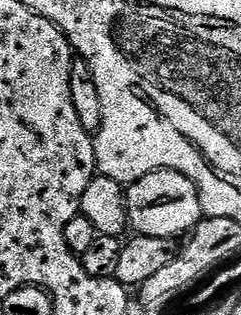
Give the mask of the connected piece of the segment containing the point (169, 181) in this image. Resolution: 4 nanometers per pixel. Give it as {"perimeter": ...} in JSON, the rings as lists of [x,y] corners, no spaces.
{"perimeter":[[[156,170],[147,176],[143,176],[139,180],[128,183],[125,192],[125,207],[129,210],[129,225],[137,234],[142,234],[143,236],[159,236],[160,238],[171,238],[174,240],[180,239],[180,234],[188,235],[201,222],[203,217],[201,212],[201,193],[197,191],[197,185],[195,185],[195,183],[193,183],[187,176],[183,176],[174,170]]]}

